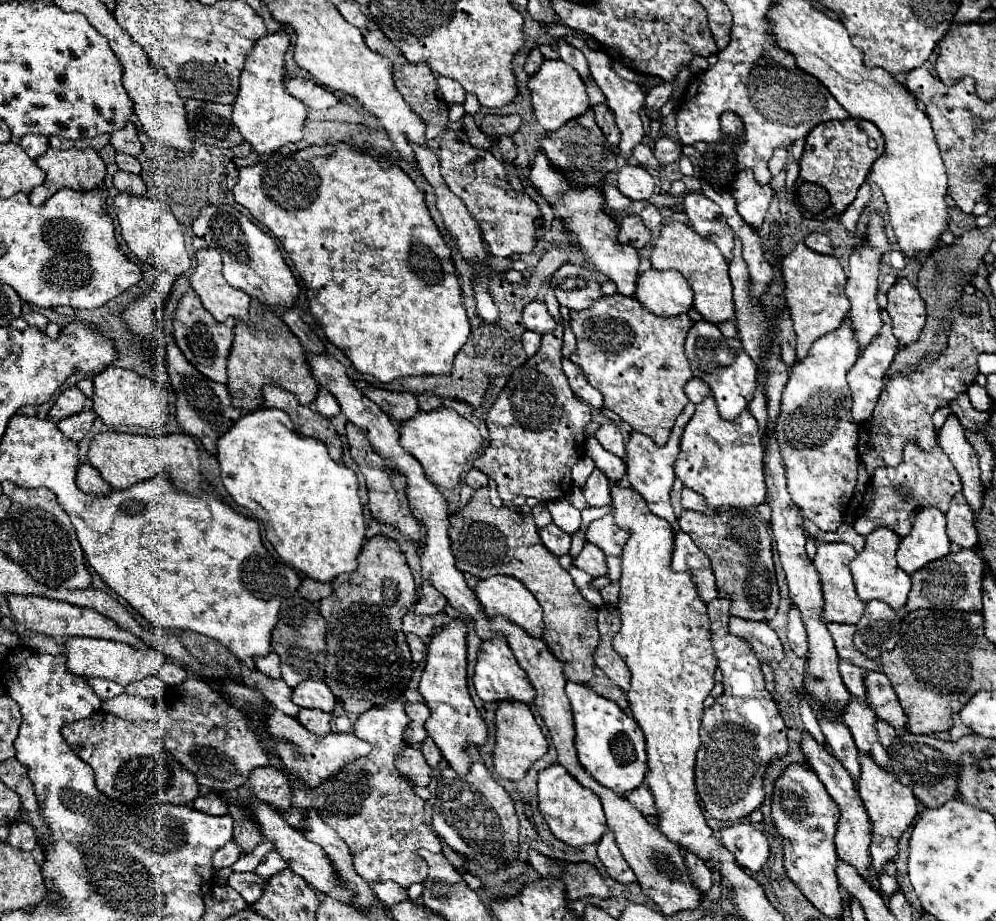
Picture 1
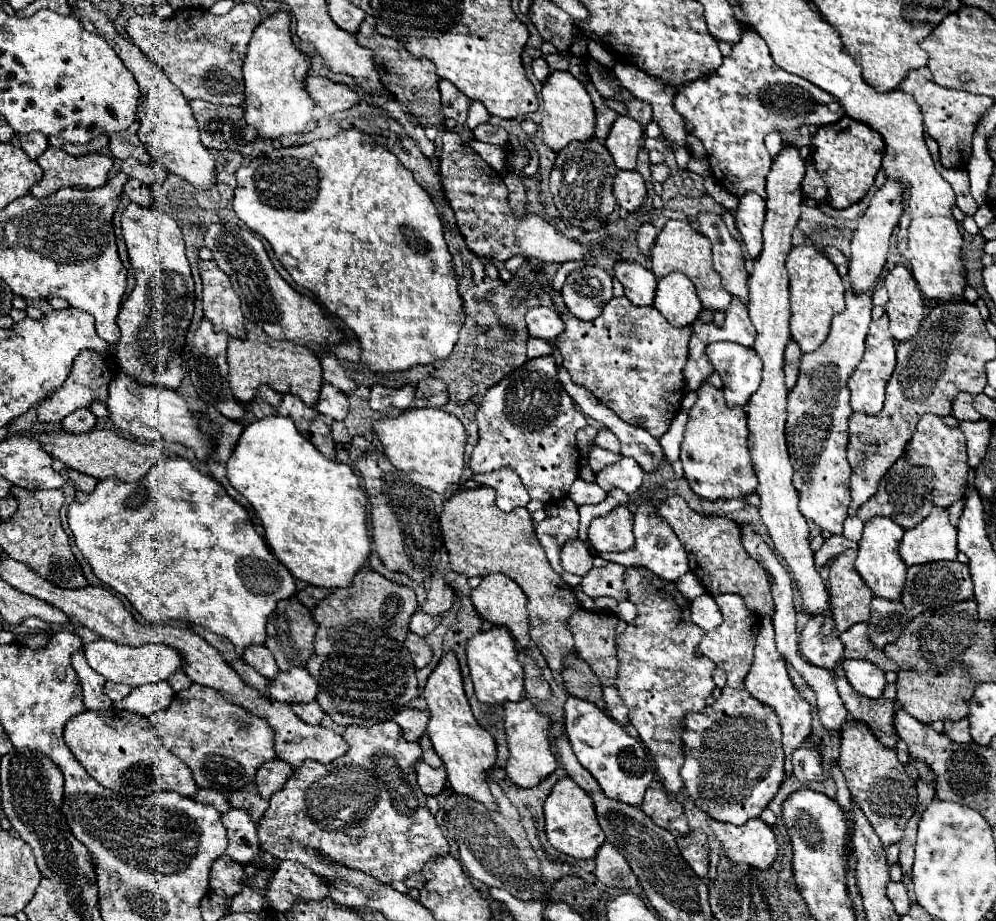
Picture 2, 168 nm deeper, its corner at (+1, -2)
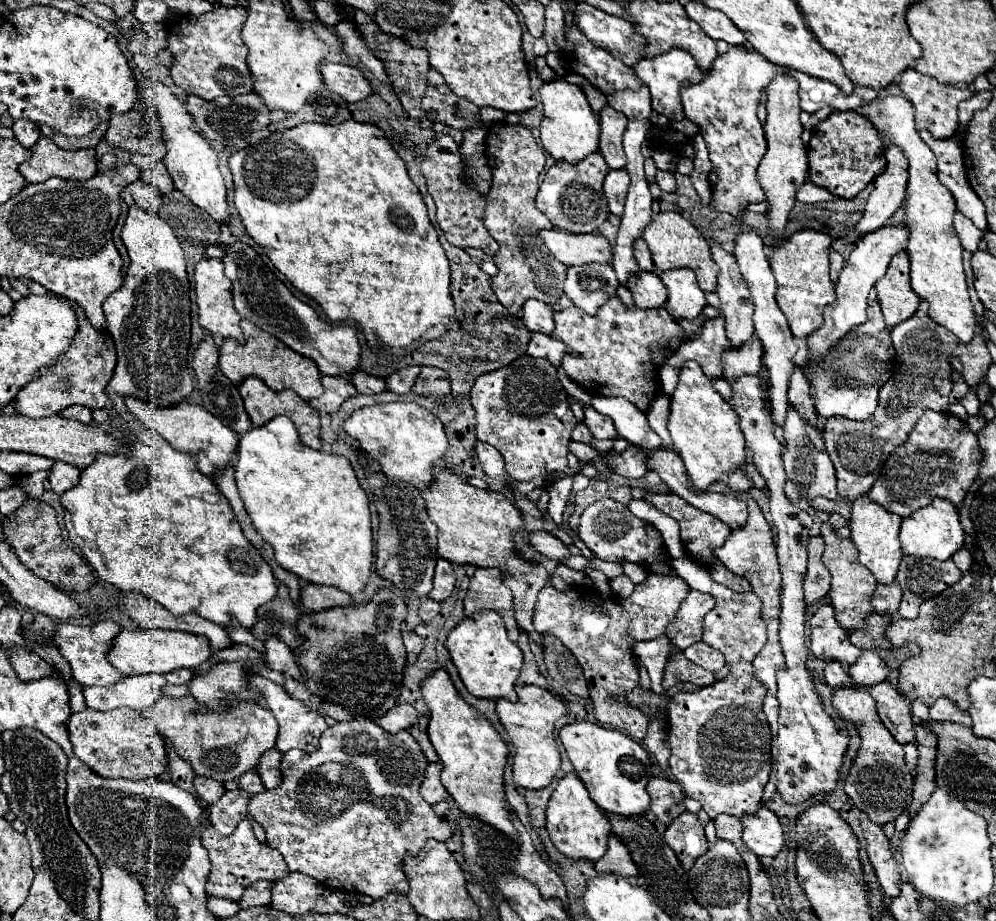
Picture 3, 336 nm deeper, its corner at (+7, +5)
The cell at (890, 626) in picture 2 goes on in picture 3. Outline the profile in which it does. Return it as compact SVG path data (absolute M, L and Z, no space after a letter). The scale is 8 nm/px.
M896 580L890 586L878 584L878 588L872 594L872 608L876 614L888 614L892 618L898 616L898 606L900 606L900 598L902 598L902 590L896 584Z

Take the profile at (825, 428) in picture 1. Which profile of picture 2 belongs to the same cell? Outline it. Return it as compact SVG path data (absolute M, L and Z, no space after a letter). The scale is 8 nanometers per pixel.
M850 285L846 287L846 309L832 319L830 335L826 341L812 353L804 353L800 361L800 377L796 387L788 393L788 421L786 421L786 441L790 459L794 465L794 487L798 491L798 507L800 513L820 525L822 529L840 535L842 525L846 519L848 503L850 503L850 475L852 469L846 459L846 445L848 445L848 417L850 409L850 393L848 393L848 377L852 375L854 367L862 361L864 355L864 339L868 335L868 327L872 321L872 291L856 293Z

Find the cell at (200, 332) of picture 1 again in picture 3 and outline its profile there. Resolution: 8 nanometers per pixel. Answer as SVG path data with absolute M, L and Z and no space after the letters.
M204 336L202 342L198 344L196 352L194 352L194 360L192 360L192 368L194 368L194 374L196 374L196 388L198 388L198 394L202 398L202 406L212 412L216 418L220 418L228 428L232 428L234 432L242 434L246 432L250 426L252 426L252 420L246 416L246 410L244 410L244 404L242 404L242 398L238 394L238 386L232 384L218 368L218 346L214 344L214 338L212 336Z

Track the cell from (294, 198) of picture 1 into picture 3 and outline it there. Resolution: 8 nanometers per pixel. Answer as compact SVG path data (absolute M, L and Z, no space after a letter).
M348 120L340 126L312 124L312 122L300 124L300 126L284 130L284 132L274 132L268 138L260 140L258 144L236 152L230 158L230 170L234 176L234 206L240 214L240 220L244 224L246 232L264 248L264 252L268 254L268 258L272 260L276 270L282 272L292 282L292 286L296 286L300 292L304 292L306 296L316 300L322 306L322 310L328 314L330 320L334 320L334 322L354 320L356 324L360 324L360 328L368 340L368 346L376 354L384 354L384 356L406 356L412 350L416 350L416 346L420 344L420 338L422 338L422 342L428 342L428 340L446 336L448 326L454 322L454 300L450 296L448 258L438 240L436 228L432 226L432 222L428 218L428 210L426 210L420 190L410 180L404 160L396 154L396 150L388 142L388 138L382 134L382 130L378 130L372 124L354 122L354 120Z

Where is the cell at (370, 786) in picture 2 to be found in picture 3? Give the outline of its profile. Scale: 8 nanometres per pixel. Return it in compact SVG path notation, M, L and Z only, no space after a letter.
M348 720L348 722L338 722L334 726L330 726L322 738L320 738L320 750L306 754L302 750L288 750L282 756L282 784L276 790L264 790L260 794L256 794L250 800L250 816L266 830L266 844L280 850L288 868L292 872L302 872L308 874L312 878L316 878L318 882L322 882L328 888L334 890L344 890L344 892L360 892L366 896L372 896L374 900L380 900L382 896L390 894L390 892L398 892L398 894L406 894L410 890L406 872L404 872L404 858L416 856L420 852L420 848L428 842L428 840L438 840L444 842L452 836L452 828L450 826L442 826L442 820L438 818L438 814L432 810L432 806L428 802L424 802L424 798L418 794L418 786L420 780L424 778L424 768L428 766L428 760L424 756L424 752L420 750L418 742L412 738L412 734L408 730L400 730L396 734L386 732L384 728L380 728L374 720Z

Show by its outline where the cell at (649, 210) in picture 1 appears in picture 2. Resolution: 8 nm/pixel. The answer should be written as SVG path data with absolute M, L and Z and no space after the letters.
M644 223L640 225L638 229L638 251L644 255L644 257L650 257L650 249L654 245L654 239L656 239L656 229L652 223Z

